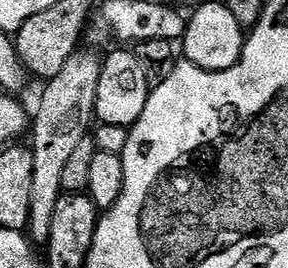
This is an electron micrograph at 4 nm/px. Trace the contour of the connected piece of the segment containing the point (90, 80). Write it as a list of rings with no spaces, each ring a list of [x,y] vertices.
[[[79,49],[54,78],[45,83],[42,90],[42,103],[38,115],[32,118],[32,212],[28,237],[35,244],[46,244],[52,232],[52,216],[56,212],[56,200],[64,193],[64,168],[76,153],[80,140],[91,133],[96,115],[96,84],[100,84],[103,59],[97,58],[90,50]]]

